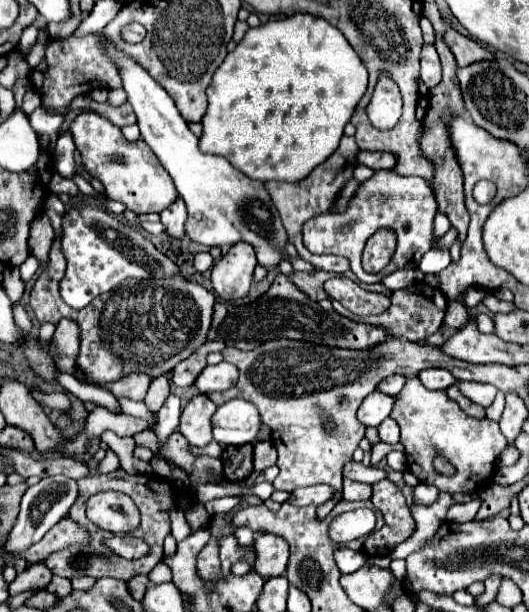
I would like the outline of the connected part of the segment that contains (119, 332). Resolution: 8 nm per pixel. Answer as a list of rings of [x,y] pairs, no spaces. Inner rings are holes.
[[[59,198],[47,200],[45,214],[55,226],[57,240],[51,248],[47,270],[39,274],[31,290],[31,308],[39,322],[57,324],[61,318],[69,318],[79,326],[81,346],[77,356],[77,372],[85,374],[87,384],[101,386],[117,382],[133,372],[141,372],[151,378],[163,376],[207,342],[215,294],[181,276],[175,276],[175,280],[125,280],[113,292],[97,296],[83,310],[63,304],[63,298],[59,296],[59,280],[65,272],[65,258],[59,252],[63,212],[65,204]]]

